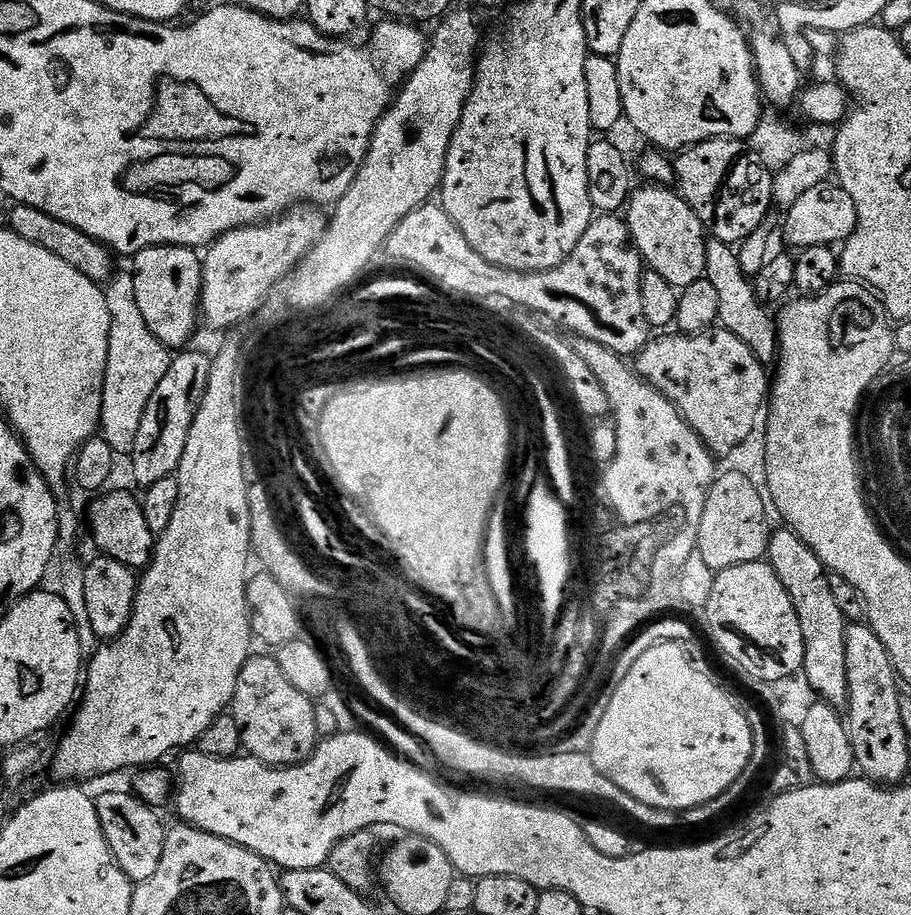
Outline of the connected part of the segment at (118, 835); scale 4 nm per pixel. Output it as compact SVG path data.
M128 790L104 792L101 796L97 795L95 801L98 810L98 822L102 822L102 834L110 846L112 856L118 862L118 866L128 875L128 879L132 881L133 885L146 882L146 878L150 878L158 870L158 862L162 862L162 854L164 853L166 824L160 821L161 813L146 802L142 802Z

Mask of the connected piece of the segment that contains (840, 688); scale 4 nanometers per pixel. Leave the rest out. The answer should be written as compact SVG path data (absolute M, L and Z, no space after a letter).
M787 526L773 531L768 538L767 563L771 564L774 574L778 574L778 582L786 586L786 594L790 594L790 602L794 602L794 610L798 614L798 626L802 626L802 642L804 643L804 667L802 676L817 692L819 699L825 704L840 710L848 702L848 683L846 682L846 630L849 621L844 620L844 608L832 589L833 581L824 563L798 538L798 534Z

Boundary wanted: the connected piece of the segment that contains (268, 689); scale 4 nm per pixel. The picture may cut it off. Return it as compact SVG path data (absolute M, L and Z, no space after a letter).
M249 655L238 674L230 714L238 722L243 751L269 766L300 764L318 743L314 700L298 690L282 672L275 655Z

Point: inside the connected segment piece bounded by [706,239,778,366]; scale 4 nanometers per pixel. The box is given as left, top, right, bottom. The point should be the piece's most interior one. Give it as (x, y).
(740, 313)

